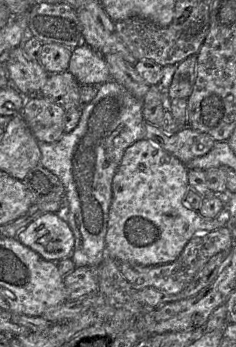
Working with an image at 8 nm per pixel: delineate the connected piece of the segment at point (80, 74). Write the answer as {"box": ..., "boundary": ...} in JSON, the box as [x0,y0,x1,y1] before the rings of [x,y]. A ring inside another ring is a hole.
{"box":[68,43,111,86],"boundary":[[[85,43],[72,50],[68,71],[79,84],[99,86],[111,79],[104,56]]]}

